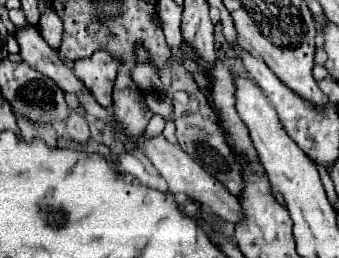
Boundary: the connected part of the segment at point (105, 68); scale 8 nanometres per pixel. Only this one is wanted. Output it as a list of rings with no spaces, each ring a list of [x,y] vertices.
[[[96,51],[90,59],[78,59],[74,65],[74,75],[82,79],[90,95],[104,109],[112,107],[112,85],[118,73],[116,61],[102,51]]]

